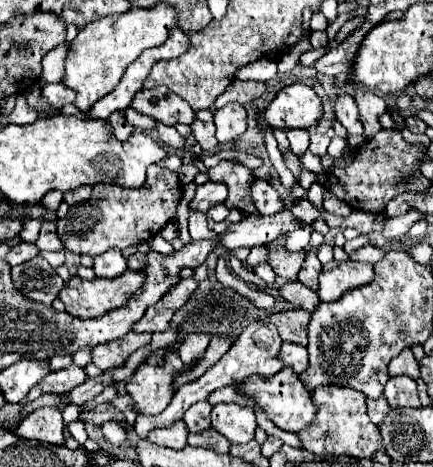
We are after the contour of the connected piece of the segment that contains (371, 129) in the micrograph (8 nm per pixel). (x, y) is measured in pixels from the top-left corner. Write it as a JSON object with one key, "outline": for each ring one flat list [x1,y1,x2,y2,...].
{"outline":[[359,92,355,94,355,102,359,106,359,112,361,112,361,122,365,126,365,138,373,138,377,130,381,130,381,124,379,124,379,116,387,110,387,104,381,96,377,94,365,94]]}

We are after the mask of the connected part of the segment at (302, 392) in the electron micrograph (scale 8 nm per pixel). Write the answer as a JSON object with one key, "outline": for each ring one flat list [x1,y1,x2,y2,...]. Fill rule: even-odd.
{"outline":[[283,368,281,372,277,372,271,378,251,376,249,380,243,380,241,384,237,384,237,390,239,390,239,394,255,400,255,404,267,414,267,418,281,430,299,432,307,424,311,424,315,418,315,406,311,402,311,394,305,390,299,376,291,368]]}

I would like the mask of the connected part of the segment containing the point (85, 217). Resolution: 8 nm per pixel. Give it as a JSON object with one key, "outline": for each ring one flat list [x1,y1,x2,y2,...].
{"outline":[[153,164,147,168,147,180,141,188,95,184,87,202,71,206,69,212,55,222,57,234,65,250,75,254,99,256,109,248,125,250,133,244,147,242,153,234,157,234,171,220,171,216,177,214,177,202,181,194,183,188,177,174]]}

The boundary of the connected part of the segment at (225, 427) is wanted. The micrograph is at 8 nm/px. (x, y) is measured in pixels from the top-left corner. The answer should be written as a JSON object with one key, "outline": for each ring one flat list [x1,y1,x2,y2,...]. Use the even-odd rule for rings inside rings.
{"outline":[[217,404,211,410,211,426,231,440,231,444,247,444,257,430,255,412,239,404]]}

